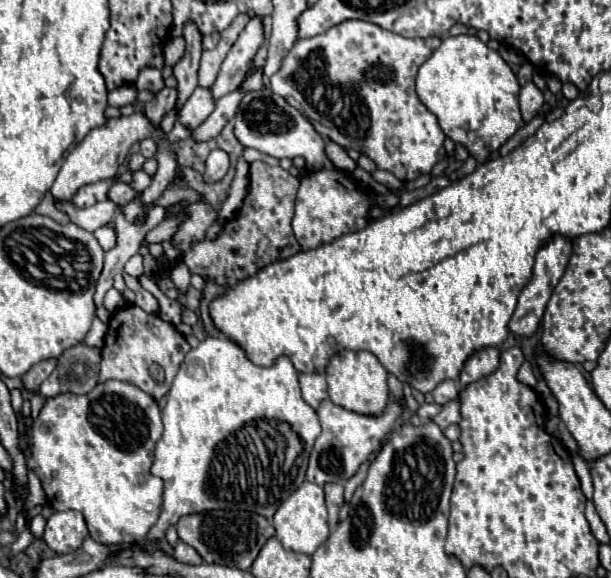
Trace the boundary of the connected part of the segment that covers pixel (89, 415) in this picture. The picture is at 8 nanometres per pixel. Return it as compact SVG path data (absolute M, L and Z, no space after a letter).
M121 380L97 384L87 394L59 394L47 398L39 416L31 426L31 458L41 486L47 494L47 504L53 510L79 510L85 516L89 536L99 544L133 544L141 542L151 526L157 522L163 504L163 480L151 476L143 486L139 478L145 476L153 464L155 444L161 438L161 410L155 398L137 386Z

